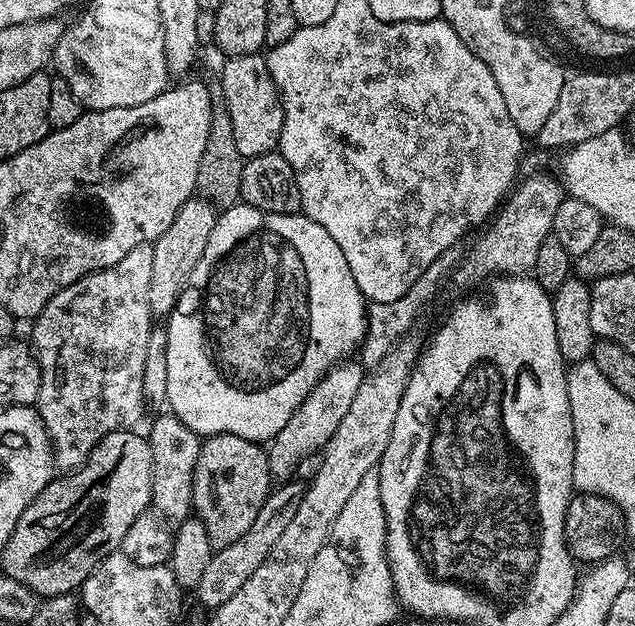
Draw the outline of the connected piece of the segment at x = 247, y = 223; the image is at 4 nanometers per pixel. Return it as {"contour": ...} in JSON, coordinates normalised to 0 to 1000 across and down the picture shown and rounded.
{"contour":[[[372,323],[346,339],[339,353],[339,366],[332,366],[332,379],[326,383],[326,398],[320,398],[320,411],[301,430],[301,442],[285,463],[276,494],[263,505],[263,650],[294,685],[310,695],[369,695],[400,704],[427,704],[458,673],[461,655],[496,621],[496,615],[513,596],[532,580],[548,575],[550,567],[567,556],[575,542],[575,498],[578,479],[569,470],[565,455],[559,455],[559,442],[553,442],[553,423],[546,423],[546,411],[540,411],[540,398],[496,353],[485,350],[479,340],[441,343],[439,340],[414,340],[408,334],[392,331],[383,323]]]}

